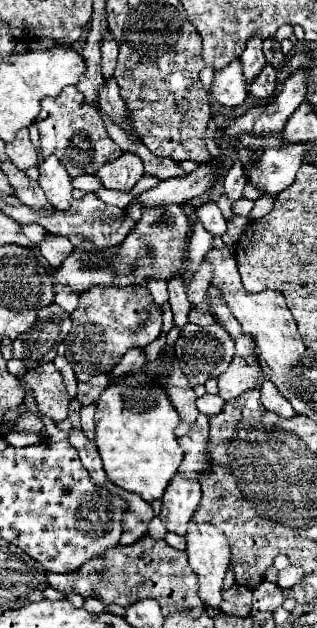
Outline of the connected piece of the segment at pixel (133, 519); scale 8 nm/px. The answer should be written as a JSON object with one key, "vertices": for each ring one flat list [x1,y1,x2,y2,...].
{"vertices":[[113,491,113,495,121,495,121,499,127,501,127,511,125,517,121,521,121,545,129,545,135,543,137,539,141,539,147,533,147,525,153,519,153,509,151,505,147,505,137,493,127,493,127,491]]}

